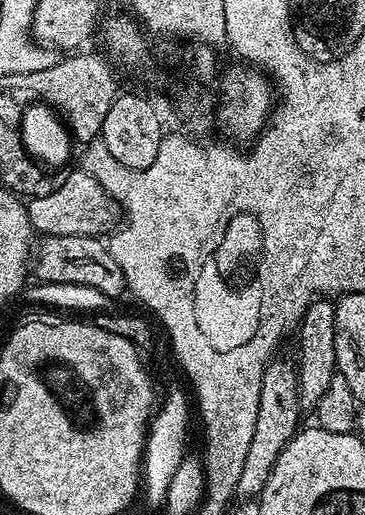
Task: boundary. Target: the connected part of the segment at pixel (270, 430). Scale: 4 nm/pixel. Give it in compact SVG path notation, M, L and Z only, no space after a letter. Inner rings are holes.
M274 358L261 379L259 414L255 418L255 434L251 436L251 447L243 462L243 474L239 474L236 495L241 498L257 498L265 488L267 478L272 474L275 462L286 444L293 441L299 431L303 409L300 404L298 365L291 359Z

